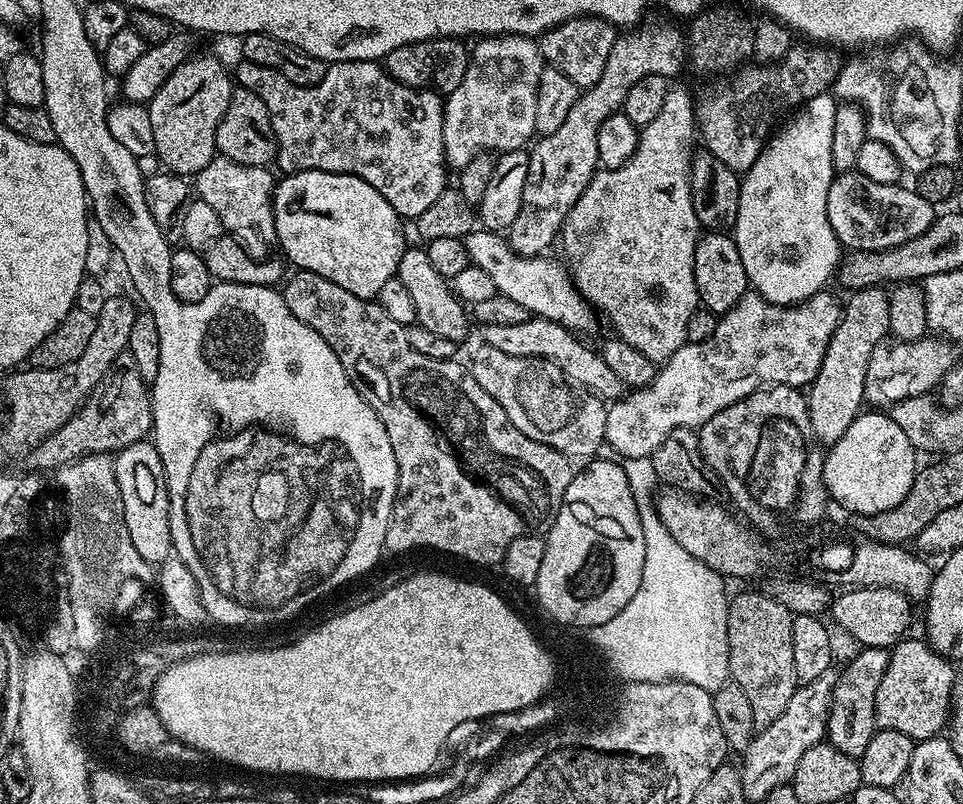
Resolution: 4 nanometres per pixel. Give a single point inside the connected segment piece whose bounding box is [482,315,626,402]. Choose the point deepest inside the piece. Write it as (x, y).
(537, 337)

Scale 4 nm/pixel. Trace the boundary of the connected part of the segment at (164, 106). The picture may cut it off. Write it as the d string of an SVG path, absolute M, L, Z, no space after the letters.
M189 55L188 60L162 82L162 90L146 105L150 130L154 130L154 155L167 171L185 178L195 177L218 155L218 122L222 122L222 114L226 114L234 87L233 73L224 69L218 57L196 55Z

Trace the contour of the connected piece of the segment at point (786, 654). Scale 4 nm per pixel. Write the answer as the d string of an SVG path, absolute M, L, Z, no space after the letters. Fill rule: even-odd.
M740 592L737 596L735 593L728 602L730 680L746 694L757 729L770 726L770 722L786 710L798 687L794 670L793 613L781 600L764 592Z

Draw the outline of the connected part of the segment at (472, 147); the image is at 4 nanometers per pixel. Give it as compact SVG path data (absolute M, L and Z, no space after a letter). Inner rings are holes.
M485 36L477 39L475 43L476 45L474 43L471 45L470 63L462 82L458 82L456 89L447 93L444 100L444 159L449 169L452 170L465 168L475 156L480 156L484 152L503 154L523 149L537 135L534 113L538 111L538 82L542 78L542 70L546 67L546 61L544 55L540 52L539 43L531 36Z

